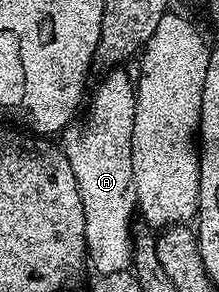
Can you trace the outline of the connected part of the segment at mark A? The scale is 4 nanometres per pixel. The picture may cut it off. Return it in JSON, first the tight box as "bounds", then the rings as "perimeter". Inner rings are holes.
{"bounds":[65,67,137,275],"perimeter":[[[115,67],[109,72],[106,72],[101,83],[98,85],[89,107],[89,113],[85,119],[85,123],[81,131],[75,134],[65,146],[65,154],[68,162],[71,163],[72,170],[75,174],[76,183],[79,184],[80,198],[83,199],[83,211],[84,211],[84,239],[86,248],[86,258],[91,269],[95,269],[95,273],[99,275],[114,274],[115,271],[121,271],[129,269],[132,264],[132,234],[131,224],[135,217],[137,209],[137,192],[134,187],[134,165],[131,163],[131,132],[134,130],[135,121],[135,103],[137,102],[136,86],[134,85],[132,76],[130,77],[125,73],[125,69],[121,67]]]}

